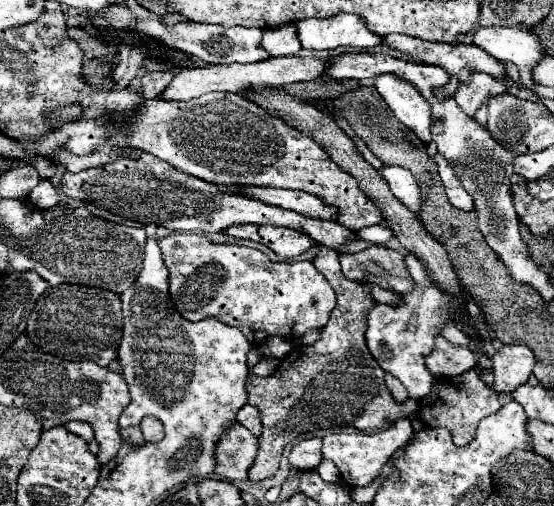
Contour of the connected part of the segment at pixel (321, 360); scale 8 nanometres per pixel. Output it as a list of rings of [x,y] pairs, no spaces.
[[[321,246],[321,252],[313,260],[313,264],[333,286],[337,304],[317,342],[309,346],[299,346],[289,352],[271,376],[247,376],[247,402],[252,402],[263,418],[259,454],[249,470],[251,482],[261,482],[265,478],[275,476],[275,472],[279,470],[283,448],[289,442],[299,440],[301,430],[321,430],[339,426],[379,430],[389,428],[397,418],[405,418],[411,416],[411,412],[417,412],[417,404],[413,400],[397,404],[391,398],[383,380],[383,370],[367,350],[367,312],[377,304],[375,300],[371,300],[369,288],[359,282],[347,280],[341,274],[337,252],[327,246]]]

